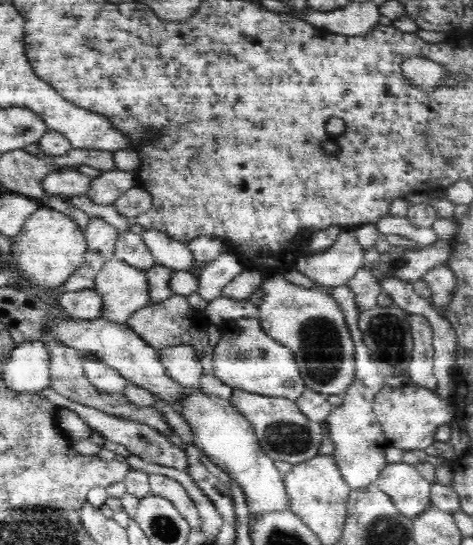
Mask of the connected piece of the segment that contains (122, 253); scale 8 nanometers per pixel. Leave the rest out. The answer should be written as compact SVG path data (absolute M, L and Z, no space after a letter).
M134 231L119 233L115 246L115 259L126 262L139 270L148 271L155 261L141 234Z

